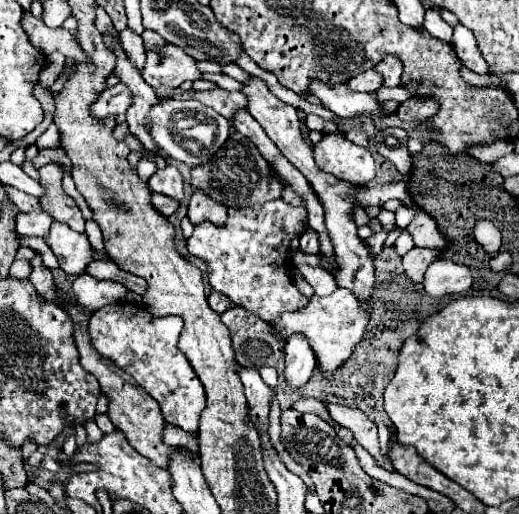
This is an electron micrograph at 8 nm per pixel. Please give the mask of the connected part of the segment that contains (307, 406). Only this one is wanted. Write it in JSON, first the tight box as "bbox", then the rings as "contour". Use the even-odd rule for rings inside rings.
{"bbox":[295,399,336,427],"contour":[[[299,399],[297,403],[295,403],[295,409],[301,413],[315,413],[328,422],[332,427],[336,424],[336,422],[331,418],[327,407],[323,405],[317,399]]]}

